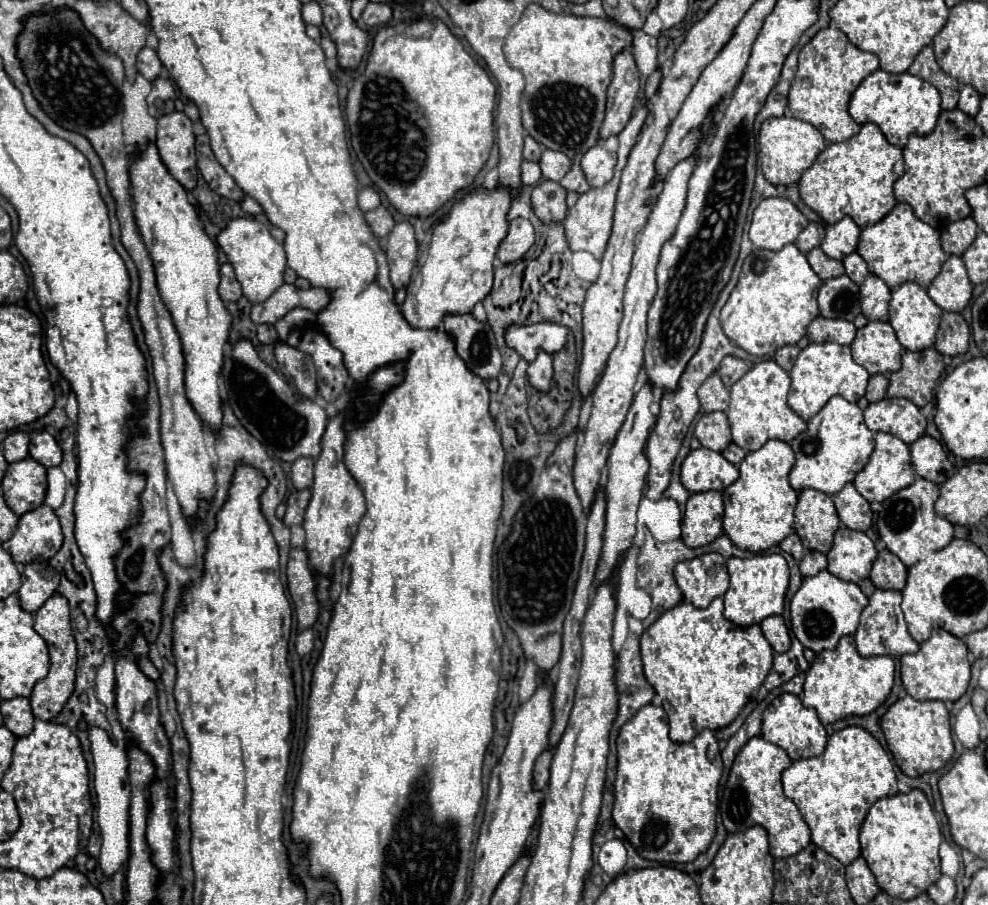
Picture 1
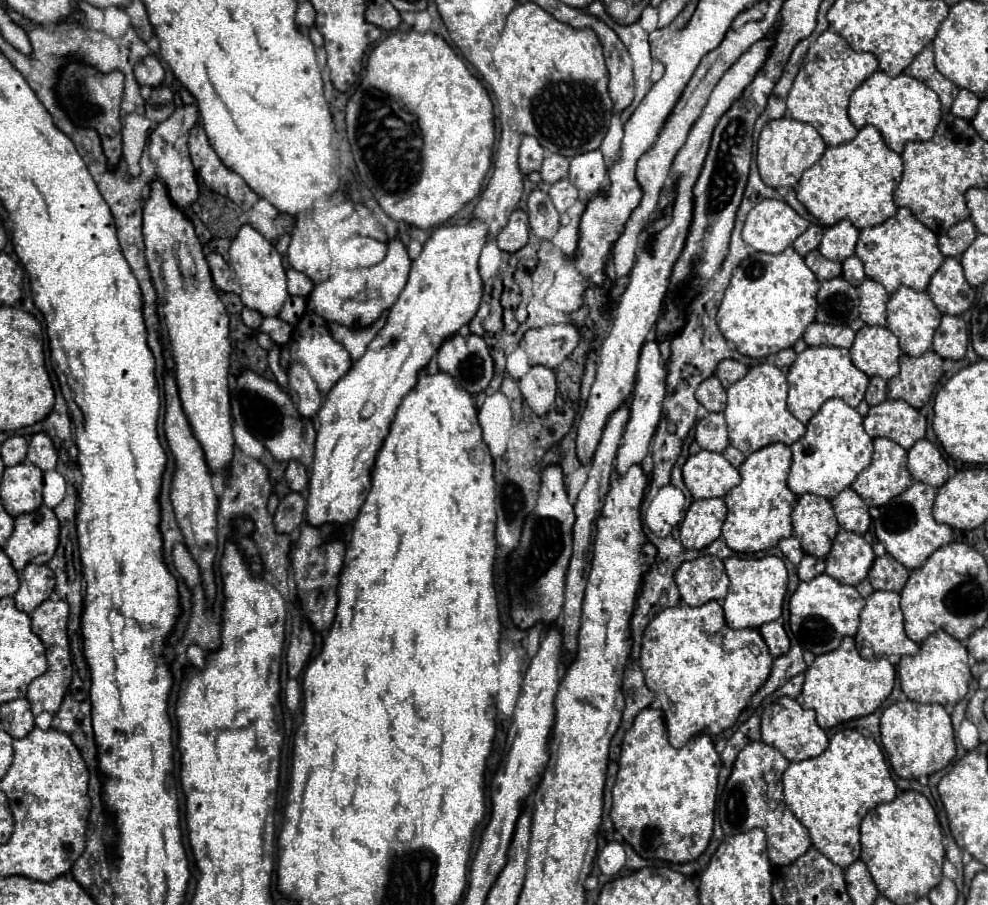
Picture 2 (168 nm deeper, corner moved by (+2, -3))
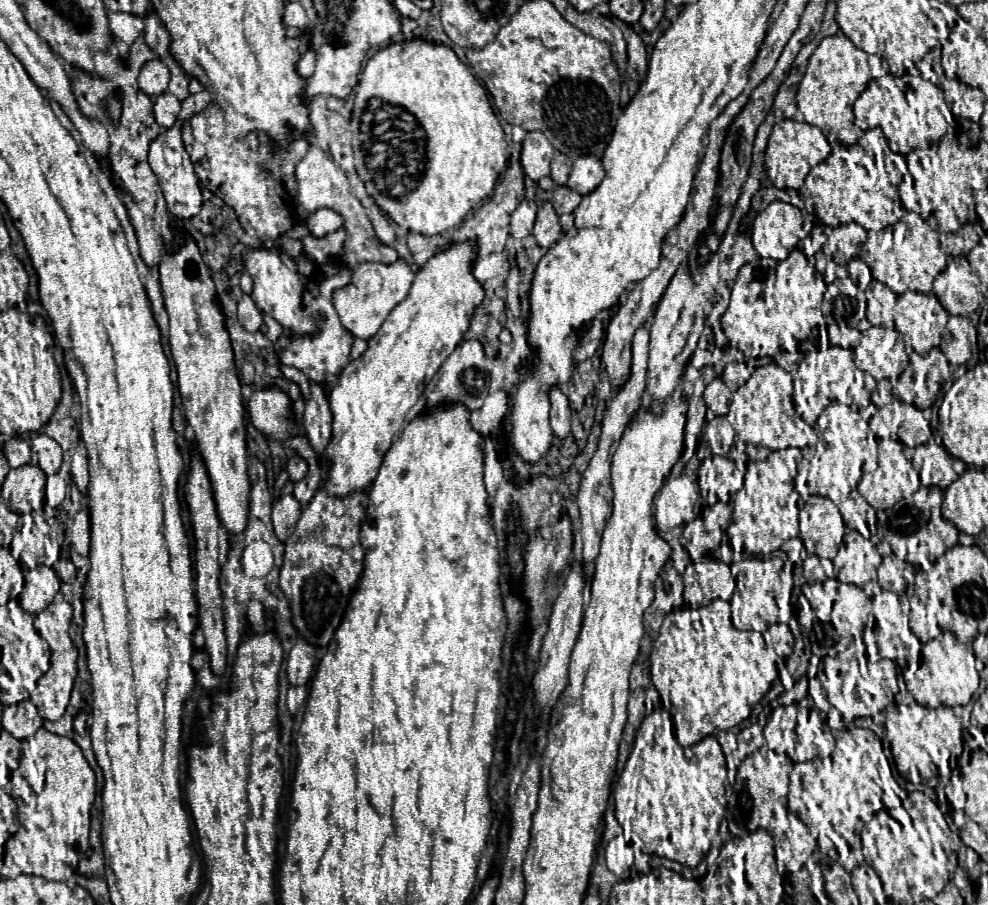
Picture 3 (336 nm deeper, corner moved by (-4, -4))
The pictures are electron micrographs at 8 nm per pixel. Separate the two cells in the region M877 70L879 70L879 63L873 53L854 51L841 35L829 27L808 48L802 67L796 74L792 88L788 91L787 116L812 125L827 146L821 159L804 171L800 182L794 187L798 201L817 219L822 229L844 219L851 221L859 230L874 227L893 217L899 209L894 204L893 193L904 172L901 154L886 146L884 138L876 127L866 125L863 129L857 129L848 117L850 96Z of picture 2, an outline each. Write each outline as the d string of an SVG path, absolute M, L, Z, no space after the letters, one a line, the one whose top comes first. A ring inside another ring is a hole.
M829 27L808 48L802 67L788 91L787 116L812 125L826 146L850 143L859 130L848 117L850 96L877 70L879 63L873 53L854 51L841 35Z
M872 125L858 130L850 143L827 146L821 159L806 169L794 187L798 201L808 209L822 229L848 219L856 229L874 227L897 213L894 189L904 172L901 154L886 146L884 138Z

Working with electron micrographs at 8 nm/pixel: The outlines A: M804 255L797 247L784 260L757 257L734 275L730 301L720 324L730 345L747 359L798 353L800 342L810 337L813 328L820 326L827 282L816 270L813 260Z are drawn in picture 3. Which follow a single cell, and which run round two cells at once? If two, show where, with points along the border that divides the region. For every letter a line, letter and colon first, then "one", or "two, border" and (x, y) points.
A: one

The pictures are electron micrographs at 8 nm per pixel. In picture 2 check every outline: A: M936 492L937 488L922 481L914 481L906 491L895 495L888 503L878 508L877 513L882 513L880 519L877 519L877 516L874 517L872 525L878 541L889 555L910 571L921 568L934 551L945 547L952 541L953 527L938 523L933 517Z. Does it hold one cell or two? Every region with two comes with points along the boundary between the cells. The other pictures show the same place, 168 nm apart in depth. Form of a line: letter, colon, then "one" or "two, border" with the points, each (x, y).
A: one

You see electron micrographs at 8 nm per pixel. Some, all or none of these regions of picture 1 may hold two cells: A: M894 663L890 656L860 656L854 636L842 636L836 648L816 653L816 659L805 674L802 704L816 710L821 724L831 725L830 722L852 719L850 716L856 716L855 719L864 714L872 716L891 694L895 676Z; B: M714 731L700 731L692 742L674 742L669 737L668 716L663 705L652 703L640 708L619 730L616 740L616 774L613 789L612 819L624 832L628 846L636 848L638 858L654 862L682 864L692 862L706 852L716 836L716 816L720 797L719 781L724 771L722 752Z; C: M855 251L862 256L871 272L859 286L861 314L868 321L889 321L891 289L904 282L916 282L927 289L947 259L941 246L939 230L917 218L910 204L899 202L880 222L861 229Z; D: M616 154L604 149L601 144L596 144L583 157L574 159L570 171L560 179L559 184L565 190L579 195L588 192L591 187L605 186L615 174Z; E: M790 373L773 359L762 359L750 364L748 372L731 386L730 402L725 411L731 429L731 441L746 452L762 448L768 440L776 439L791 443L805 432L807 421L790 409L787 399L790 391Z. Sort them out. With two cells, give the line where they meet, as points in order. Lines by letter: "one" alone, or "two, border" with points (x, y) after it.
A: one
B: one
C: two, border (871, 274), (877, 275), (891, 288)
D: two, border (580, 158), (580, 167), (585, 180), (591, 186)
E: one

